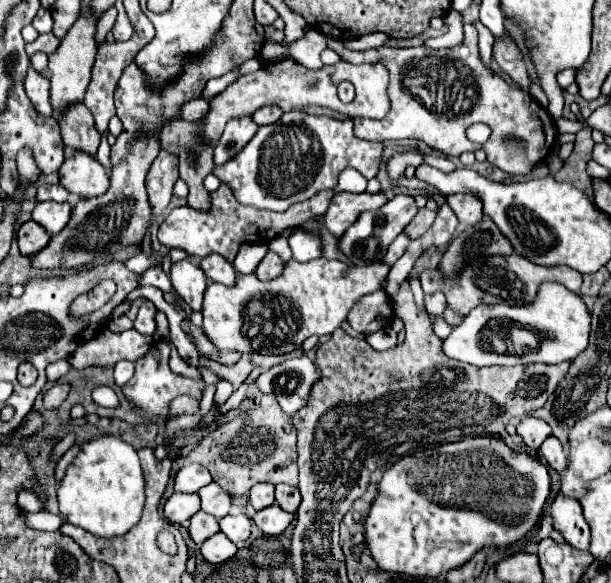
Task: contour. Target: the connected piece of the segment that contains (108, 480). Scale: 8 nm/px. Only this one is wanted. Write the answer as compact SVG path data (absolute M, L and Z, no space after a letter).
M101 435L87 441L57 489L59 511L65 521L89 531L95 537L125 535L141 517L145 503L143 471L133 445L113 435Z

